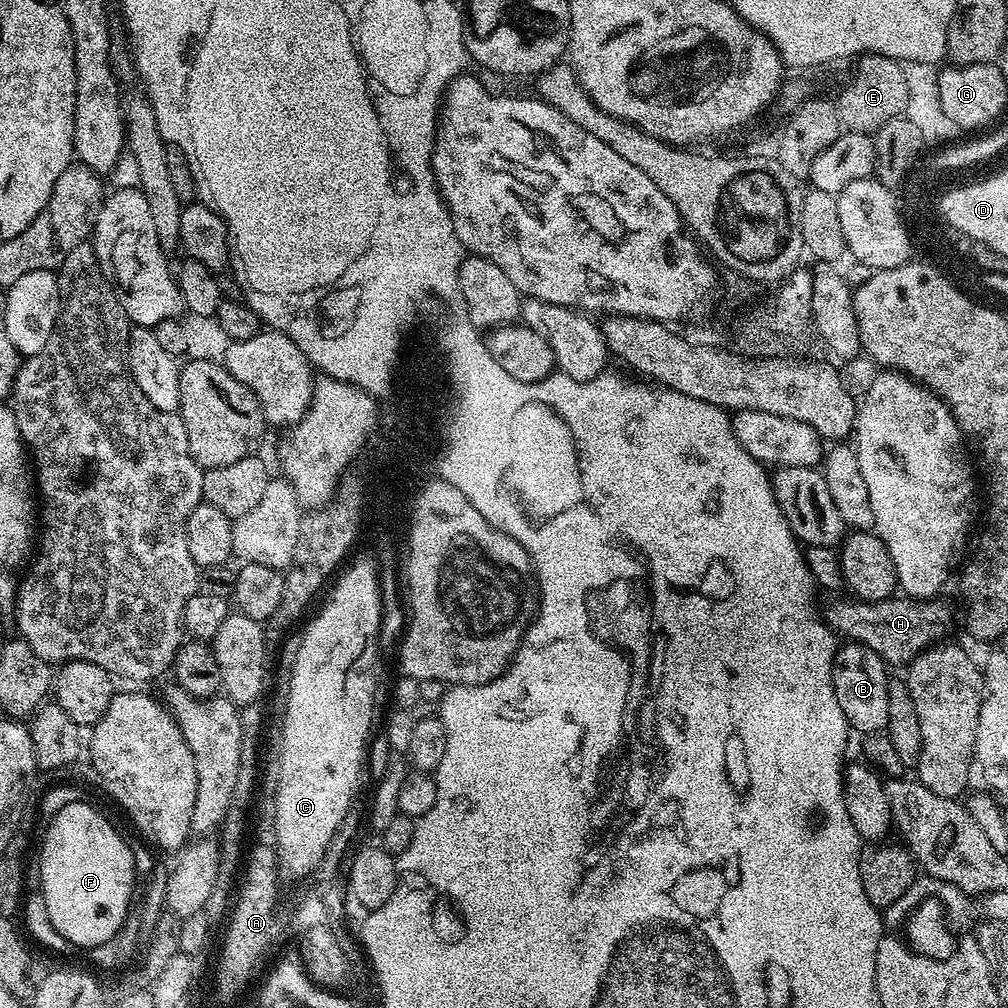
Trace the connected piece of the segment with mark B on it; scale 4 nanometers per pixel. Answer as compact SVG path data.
M848 642L837 647L836 657L832 663L832 681L834 694L838 697L838 706L846 714L846 722L853 733L880 734L887 729L890 718L890 679L889 665L874 650L859 642Z

